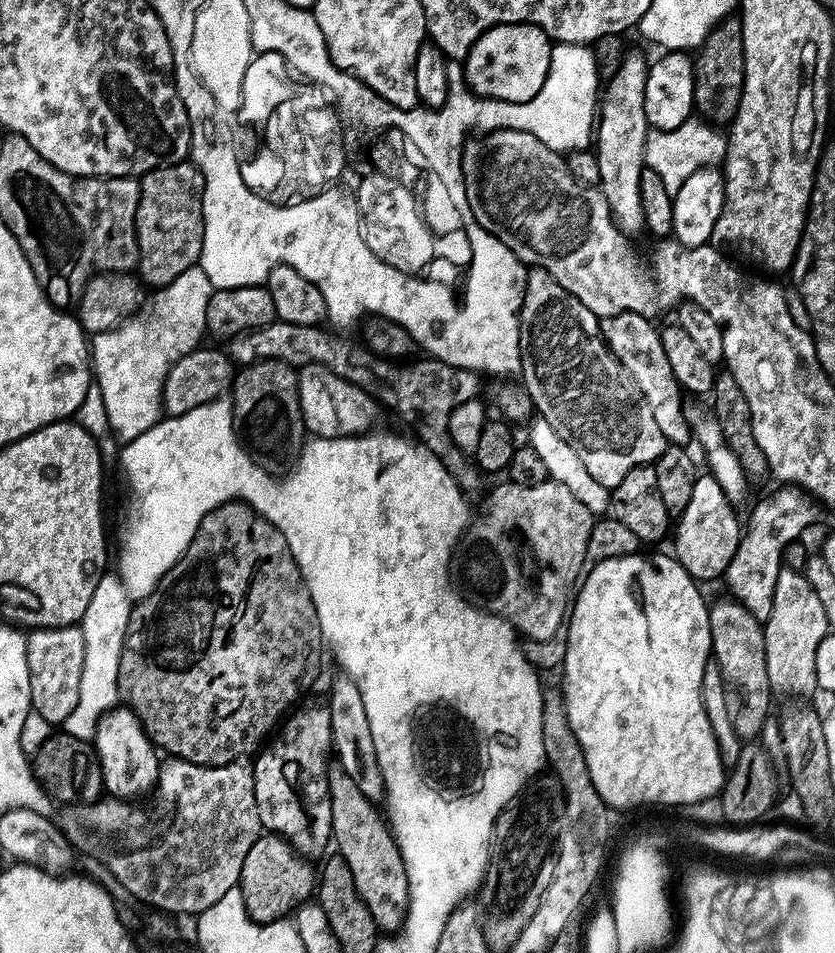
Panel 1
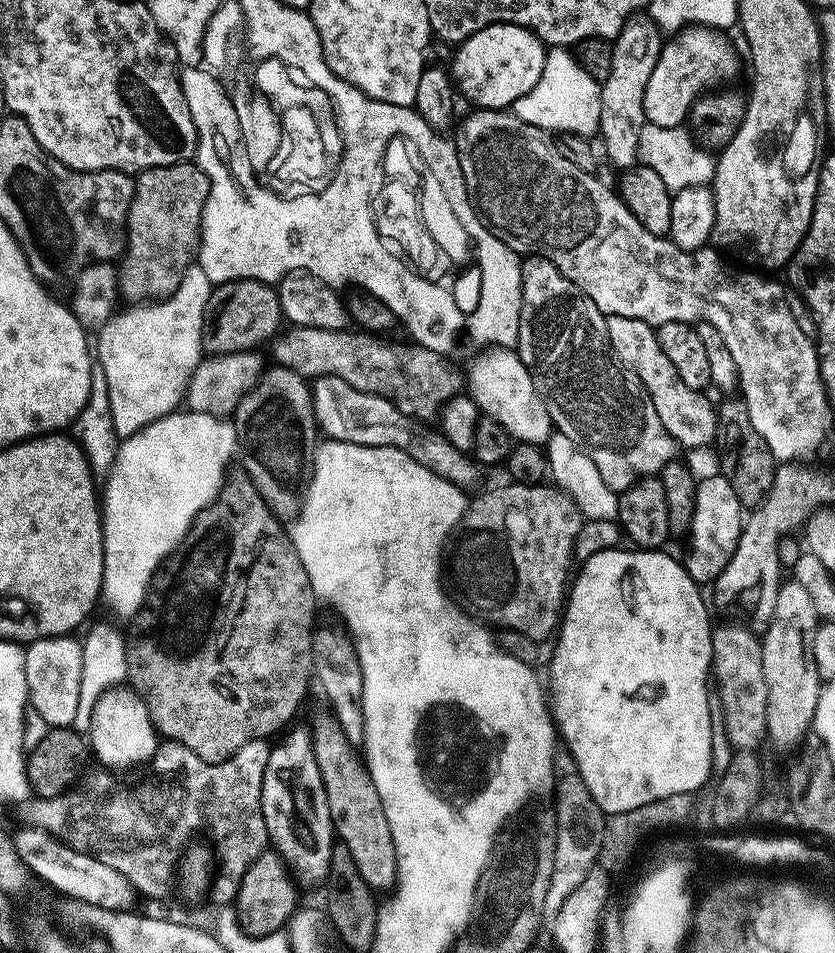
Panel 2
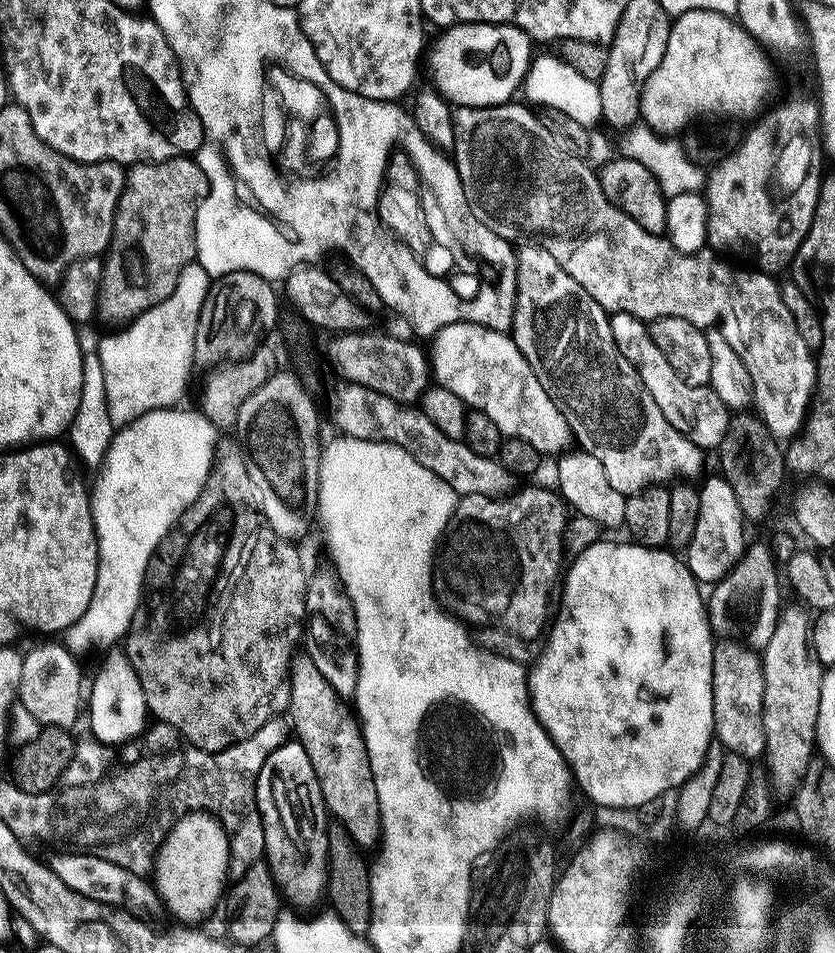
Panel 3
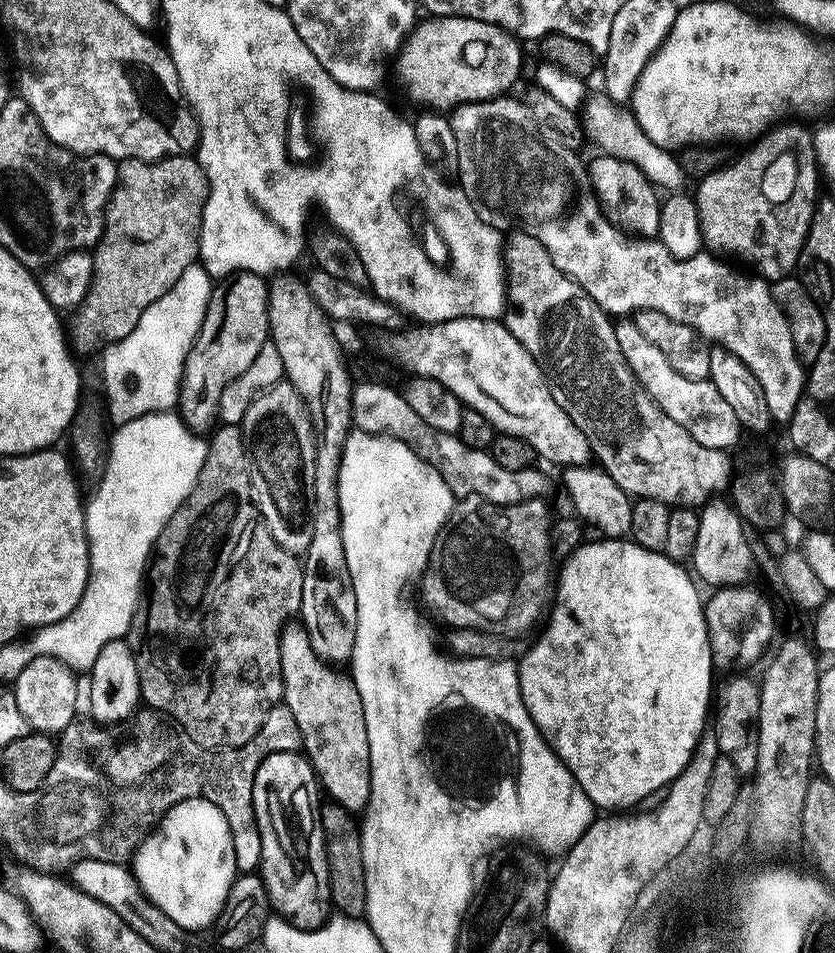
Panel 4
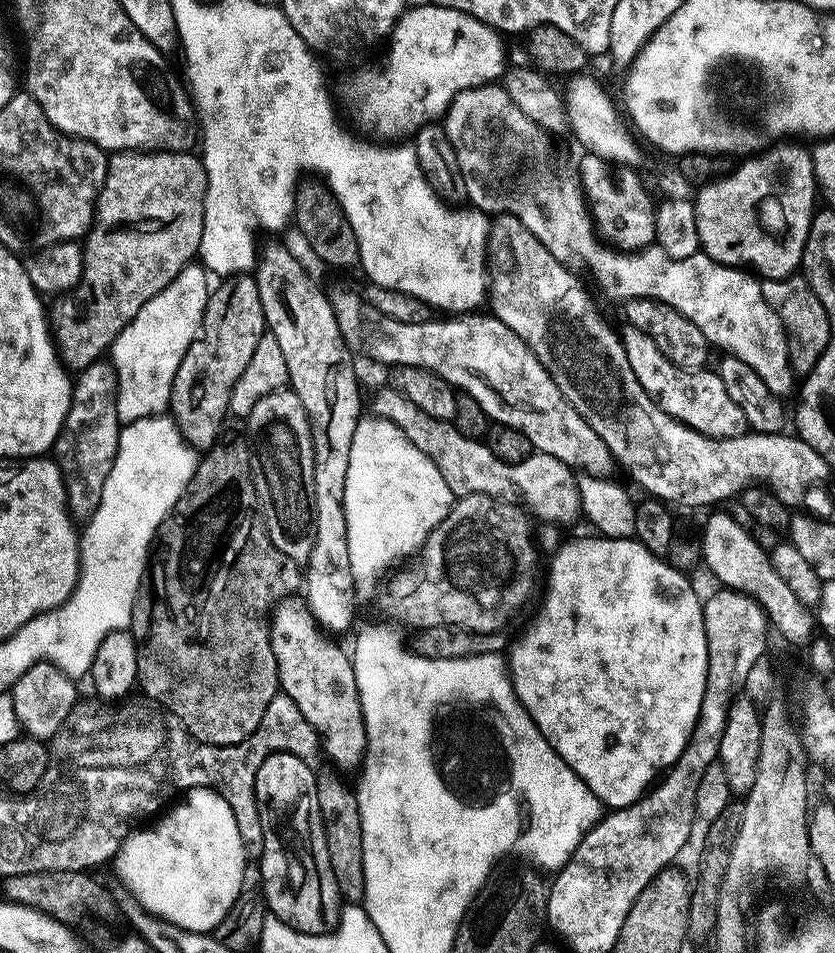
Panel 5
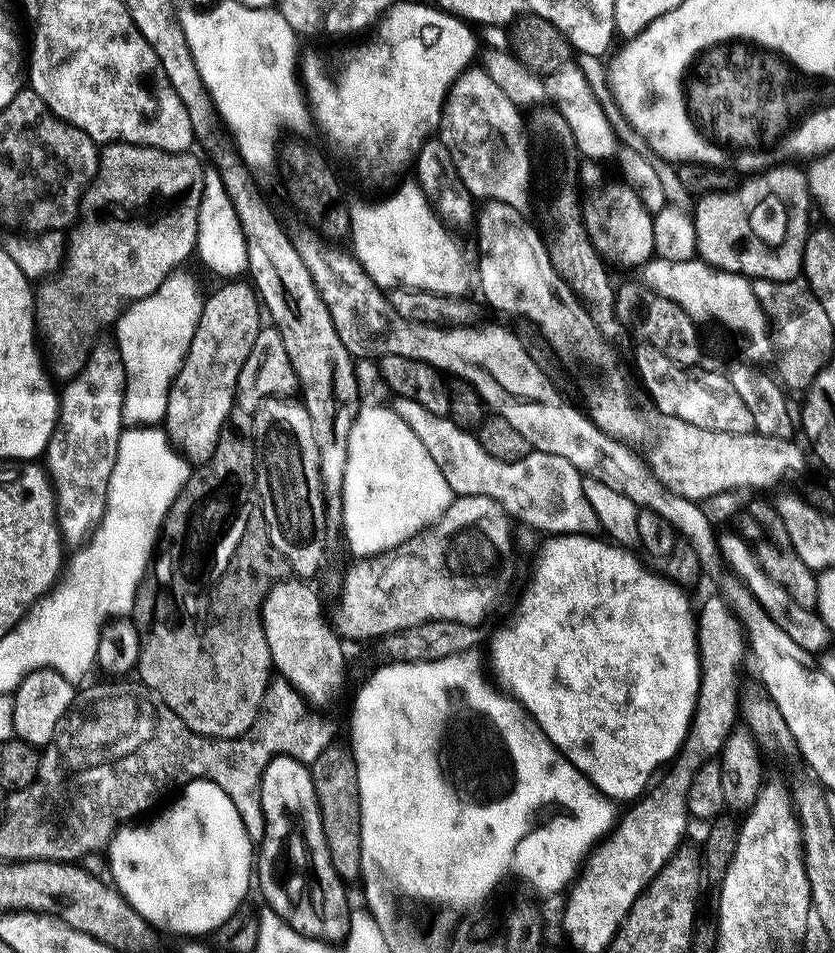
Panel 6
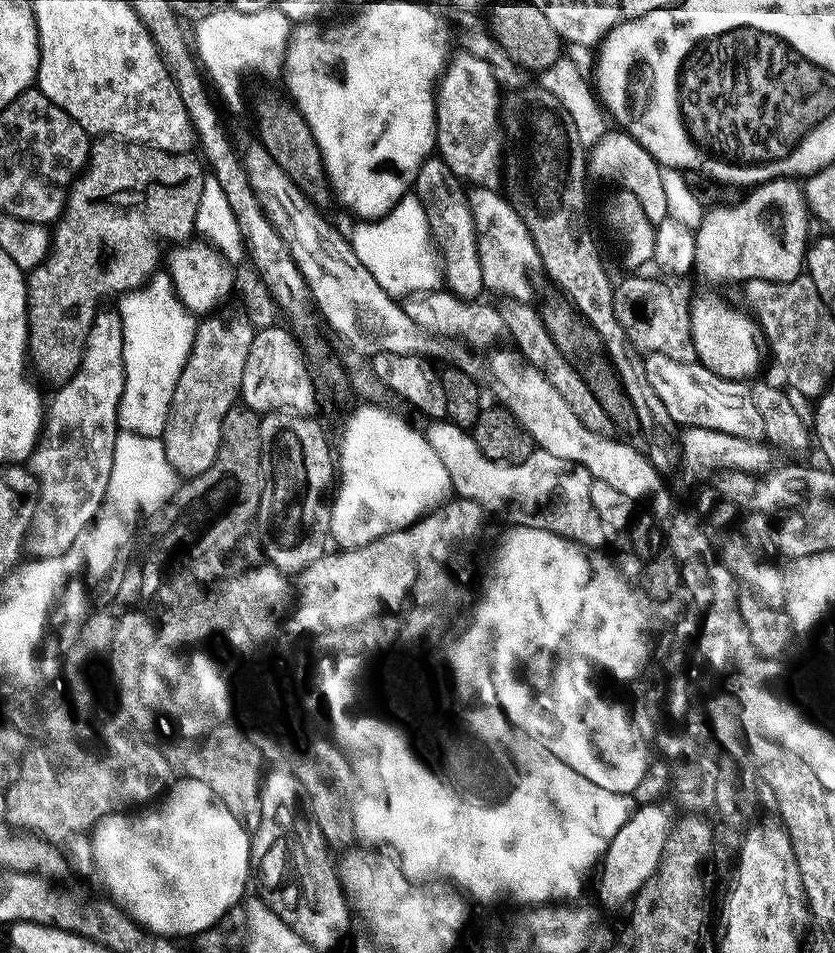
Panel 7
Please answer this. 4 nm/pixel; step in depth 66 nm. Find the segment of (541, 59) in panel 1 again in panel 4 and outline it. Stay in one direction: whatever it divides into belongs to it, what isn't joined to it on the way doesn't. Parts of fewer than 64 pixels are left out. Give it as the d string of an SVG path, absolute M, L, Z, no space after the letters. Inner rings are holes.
M455 14L424 19L413 29L398 62L405 70L404 80L414 95L421 96L422 99L434 103L431 105L437 109L444 110L449 106L468 104L472 100L493 99L507 93L507 88L519 78L522 44L506 29L498 27L497 24L487 24Z

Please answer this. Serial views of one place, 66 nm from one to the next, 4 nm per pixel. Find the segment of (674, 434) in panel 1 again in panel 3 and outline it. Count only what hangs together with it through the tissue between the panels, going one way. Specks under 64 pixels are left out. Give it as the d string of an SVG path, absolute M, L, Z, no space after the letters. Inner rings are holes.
M613 312L610 316L612 333L618 350L638 370L650 398L658 402L658 410L666 414L666 422L674 426L674 430L681 432L690 443L695 444L701 450L719 449L722 438L728 429L728 417L730 409L718 398L718 394L711 387L699 388L698 386L686 386L682 378L666 362L662 350L654 346L654 342L648 333L648 324L639 320L637 316L631 316L625 312Z

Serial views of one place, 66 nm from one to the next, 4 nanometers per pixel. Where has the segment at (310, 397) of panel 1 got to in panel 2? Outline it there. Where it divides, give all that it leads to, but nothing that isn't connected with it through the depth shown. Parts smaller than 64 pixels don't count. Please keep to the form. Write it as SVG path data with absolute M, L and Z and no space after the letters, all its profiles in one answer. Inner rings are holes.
M317 376L311 381L310 387L316 426L327 439L371 448L397 448L410 454L410 458L414 458L434 474L446 478L461 490L468 490L475 482L478 465L469 453L459 452L454 446L450 446L443 434L427 436L417 421L399 412L390 402L386 402L386 398L354 390L354 386L342 382L342 378L333 376Z

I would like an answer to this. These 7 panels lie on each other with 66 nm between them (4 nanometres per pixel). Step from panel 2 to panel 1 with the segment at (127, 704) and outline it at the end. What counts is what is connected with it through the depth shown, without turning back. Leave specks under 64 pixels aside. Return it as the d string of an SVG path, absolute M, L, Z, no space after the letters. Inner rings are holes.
M127 706L119 707L109 712L107 709L97 720L94 751L100 760L104 792L117 800L132 802L136 800L135 796L144 796L157 787L162 760L140 725L140 719Z

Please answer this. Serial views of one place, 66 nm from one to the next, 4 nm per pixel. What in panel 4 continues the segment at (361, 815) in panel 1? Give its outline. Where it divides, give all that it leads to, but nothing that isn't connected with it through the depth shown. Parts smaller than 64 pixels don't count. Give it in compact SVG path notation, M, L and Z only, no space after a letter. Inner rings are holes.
M292 622L285 627L280 638L282 678L284 679L283 703L288 706L297 726L295 731L304 739L303 755L316 771L317 781L325 793L345 811L358 814L369 807L372 799L372 771L370 770L370 742L366 734L366 718L362 698L355 683L343 684L318 654L311 648L311 638L303 623Z

